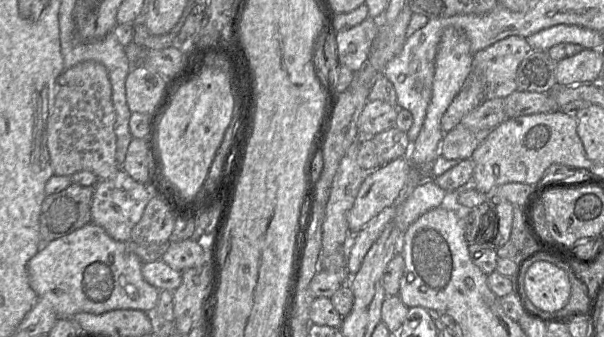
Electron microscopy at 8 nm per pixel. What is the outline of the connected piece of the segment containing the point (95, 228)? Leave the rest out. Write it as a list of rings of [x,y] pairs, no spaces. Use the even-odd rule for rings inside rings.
[[[90,222],[40,249],[28,262],[27,272],[38,298],[49,301],[59,317],[71,318],[82,312],[154,309],[160,290],[143,278],[142,265],[126,242],[114,240],[102,227]]]

